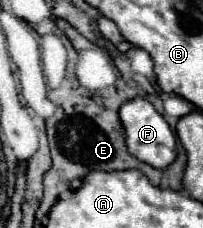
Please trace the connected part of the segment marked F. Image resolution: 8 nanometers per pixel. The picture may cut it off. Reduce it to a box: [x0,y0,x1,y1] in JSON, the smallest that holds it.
[121,97,177,169]

